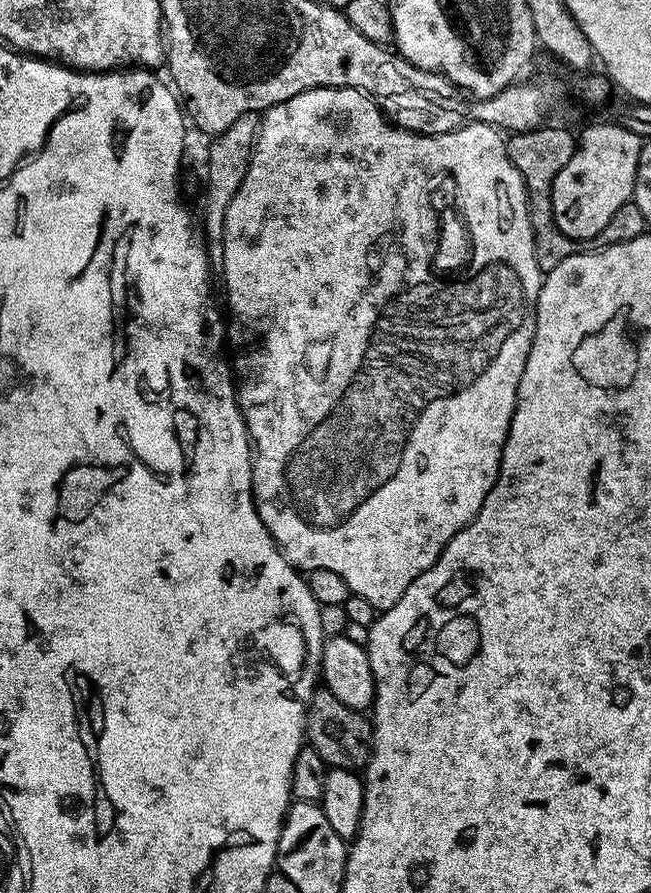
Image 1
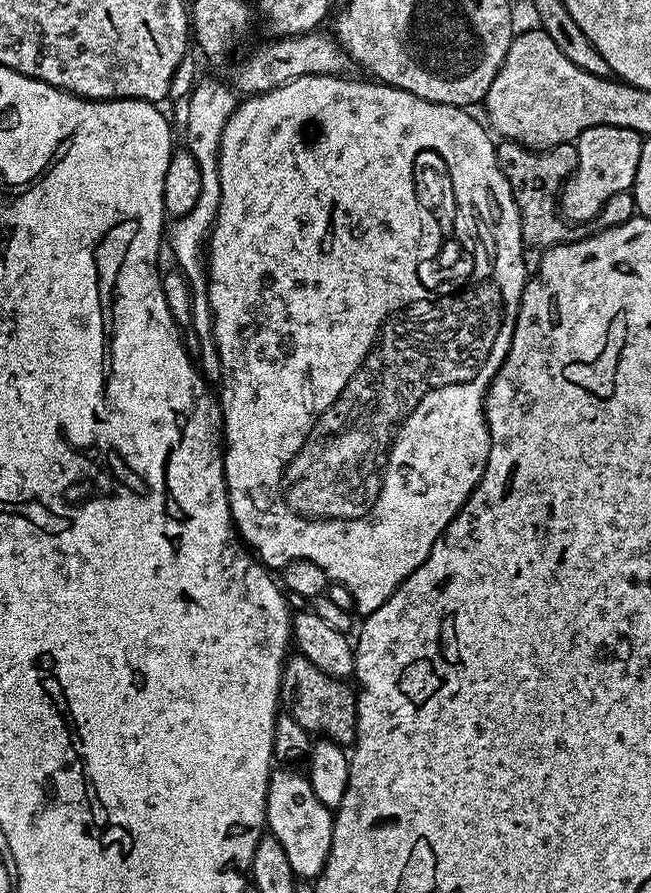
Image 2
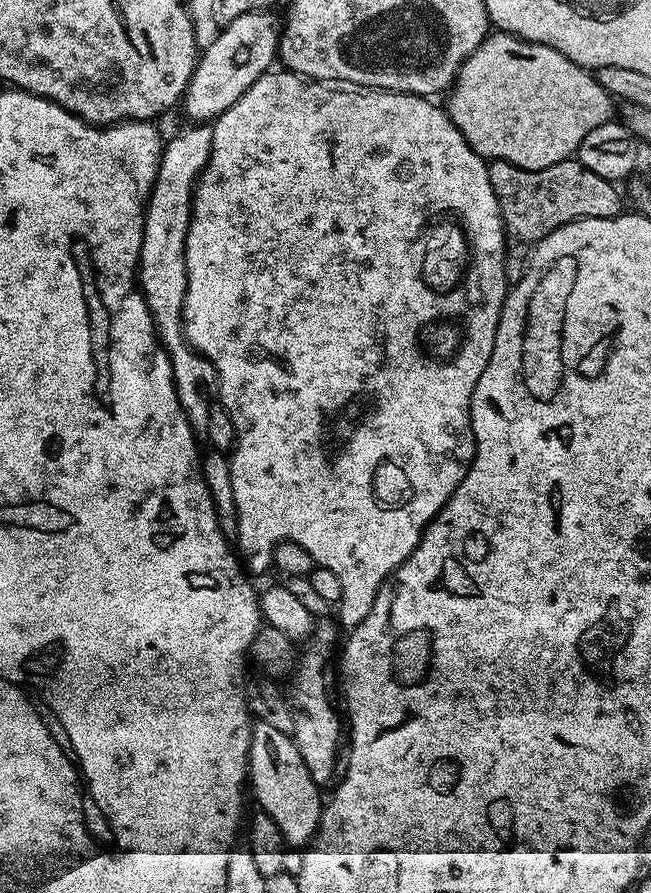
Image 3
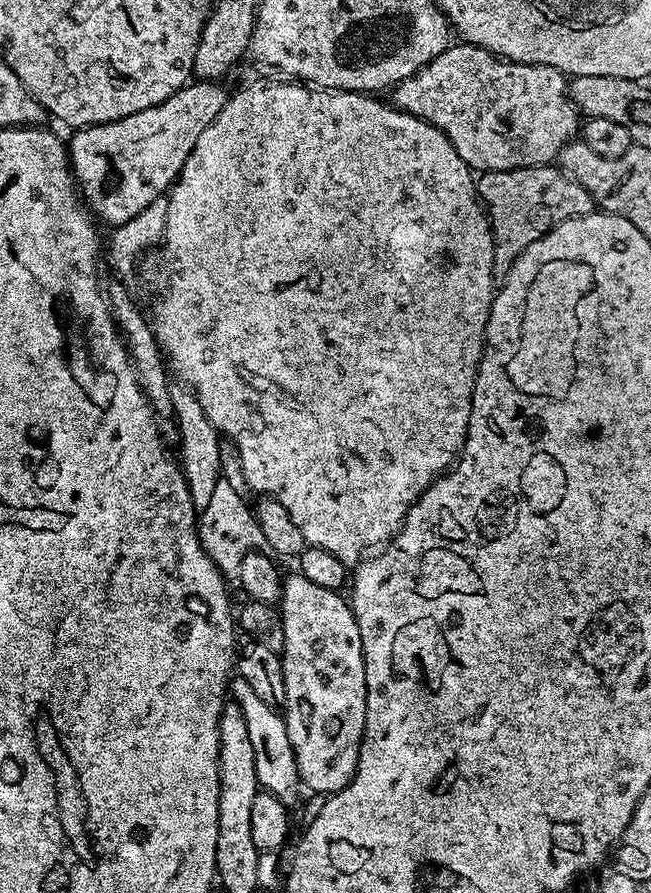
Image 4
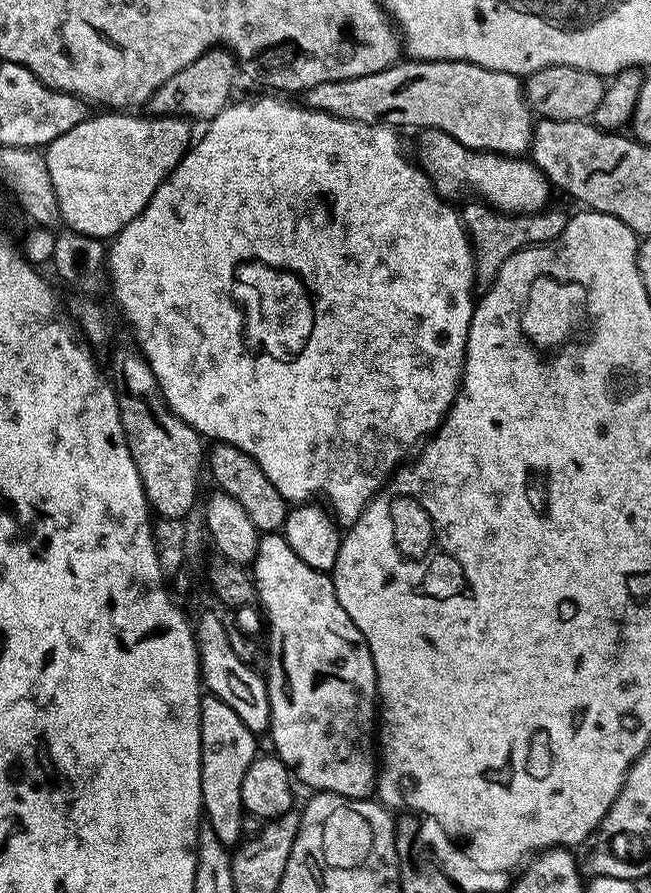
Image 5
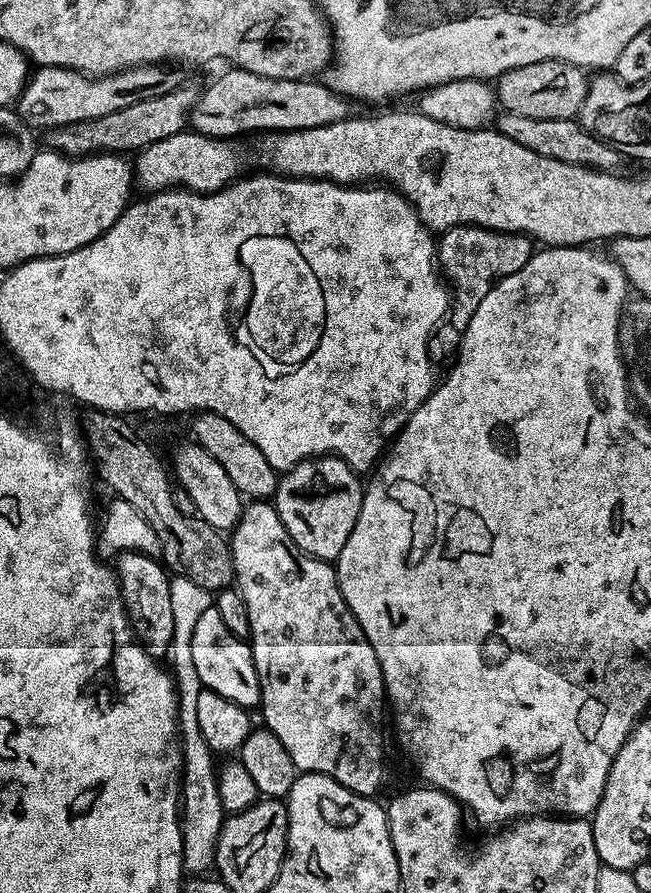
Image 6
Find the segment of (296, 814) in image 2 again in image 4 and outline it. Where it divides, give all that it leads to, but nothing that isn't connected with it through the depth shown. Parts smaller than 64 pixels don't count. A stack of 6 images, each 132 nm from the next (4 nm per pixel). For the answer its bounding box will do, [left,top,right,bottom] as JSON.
[230,678,302,805]

